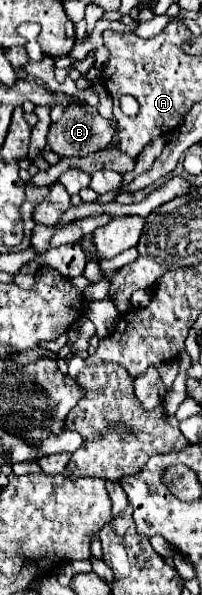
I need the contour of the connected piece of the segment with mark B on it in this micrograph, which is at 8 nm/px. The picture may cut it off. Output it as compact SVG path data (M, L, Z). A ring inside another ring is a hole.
M69 105L61 121L53 123L47 135L47 145L59 157L87 157L105 149L113 141L113 121L91 113L85 107Z

